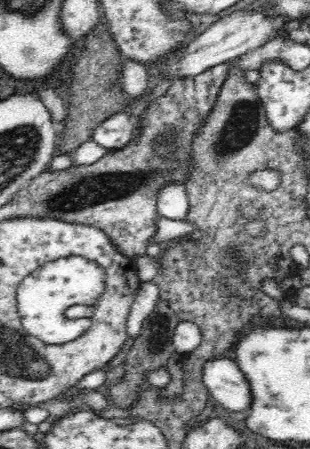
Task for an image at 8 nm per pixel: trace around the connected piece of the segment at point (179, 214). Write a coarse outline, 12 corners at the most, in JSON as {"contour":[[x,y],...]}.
{"contour":[[163,183],[156,211],[167,219],[185,220],[189,200],[184,184]]}

